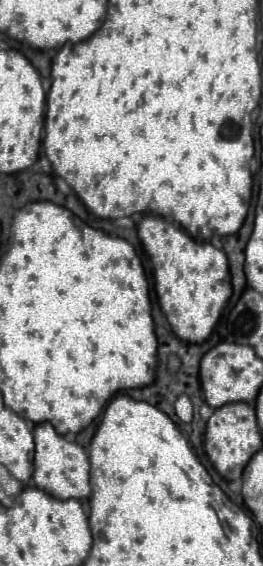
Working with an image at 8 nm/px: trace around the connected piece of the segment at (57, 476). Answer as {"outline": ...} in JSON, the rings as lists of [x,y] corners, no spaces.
{"outline":[[[42,423],[34,427],[34,443],[36,443],[36,457],[34,457],[34,483],[38,489],[52,493],[52,497],[68,497],[72,499],[88,499],[90,491],[90,465],[86,451],[74,443],[64,439],[54,431],[50,423]]]}

